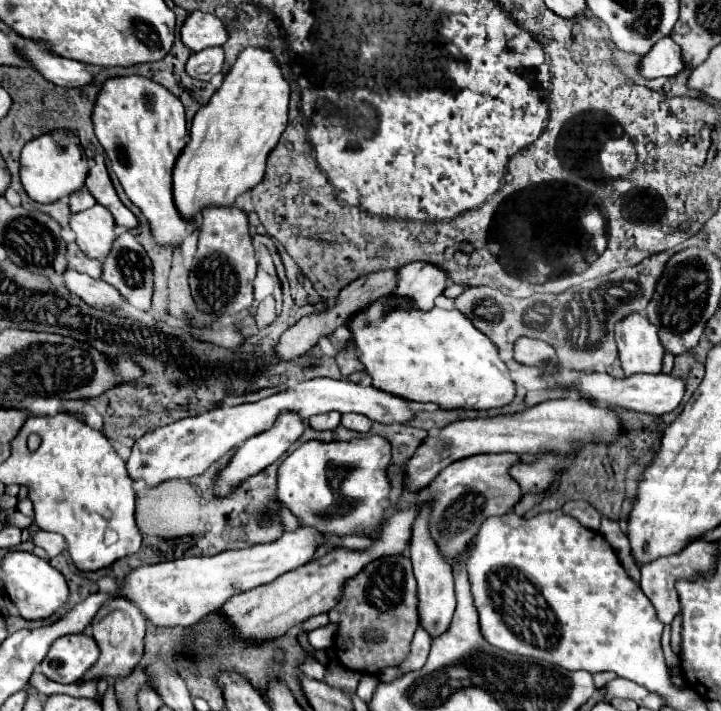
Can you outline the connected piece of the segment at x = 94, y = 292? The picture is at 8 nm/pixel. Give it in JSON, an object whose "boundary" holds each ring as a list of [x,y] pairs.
{"boundary":[[[67,268],[65,274],[65,286],[69,288],[71,294],[79,296],[85,304],[89,306],[99,306],[99,308],[123,308],[127,302],[117,294],[113,286],[109,286],[103,280],[91,278],[87,274],[81,274],[77,270]]]}

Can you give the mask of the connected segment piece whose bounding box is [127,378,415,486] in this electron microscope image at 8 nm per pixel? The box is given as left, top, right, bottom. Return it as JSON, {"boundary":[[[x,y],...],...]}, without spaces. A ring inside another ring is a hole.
{"boundary":[[[313,378],[297,386],[287,386],[253,404],[241,404],[233,408],[215,408],[205,414],[183,418],[169,426],[161,426],[145,434],[133,446],[133,454],[127,462],[127,472],[133,480],[145,480],[149,486],[157,486],[171,478],[199,476],[215,460],[229,454],[229,450],[239,448],[247,438],[269,430],[275,418],[283,412],[295,412],[303,420],[315,414],[325,414],[325,412],[339,412],[339,414],[357,412],[367,416],[373,422],[383,422],[383,424],[403,424],[411,420],[415,414],[411,410],[409,400],[383,392],[379,388],[373,388],[373,386],[365,388],[361,384],[349,382],[347,378],[341,378],[341,380]]]}

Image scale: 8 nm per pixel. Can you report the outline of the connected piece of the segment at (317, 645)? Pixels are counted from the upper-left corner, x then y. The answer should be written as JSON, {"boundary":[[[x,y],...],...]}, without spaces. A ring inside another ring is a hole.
{"boundary":[[[327,624],[323,628],[317,628],[313,632],[309,632],[309,644],[315,648],[315,650],[325,650],[333,644],[333,638],[337,634],[337,628],[333,624]]]}

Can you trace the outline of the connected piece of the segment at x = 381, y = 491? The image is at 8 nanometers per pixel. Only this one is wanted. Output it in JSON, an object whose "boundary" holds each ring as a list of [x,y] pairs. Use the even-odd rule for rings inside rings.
{"boundary":[[[381,436],[355,438],[351,442],[317,442],[309,440],[301,444],[293,454],[285,458],[279,468],[279,500],[301,520],[303,526],[311,526],[323,534],[333,536],[371,536],[379,530],[389,504],[391,484],[387,480],[387,468],[391,460],[391,446]]]}

